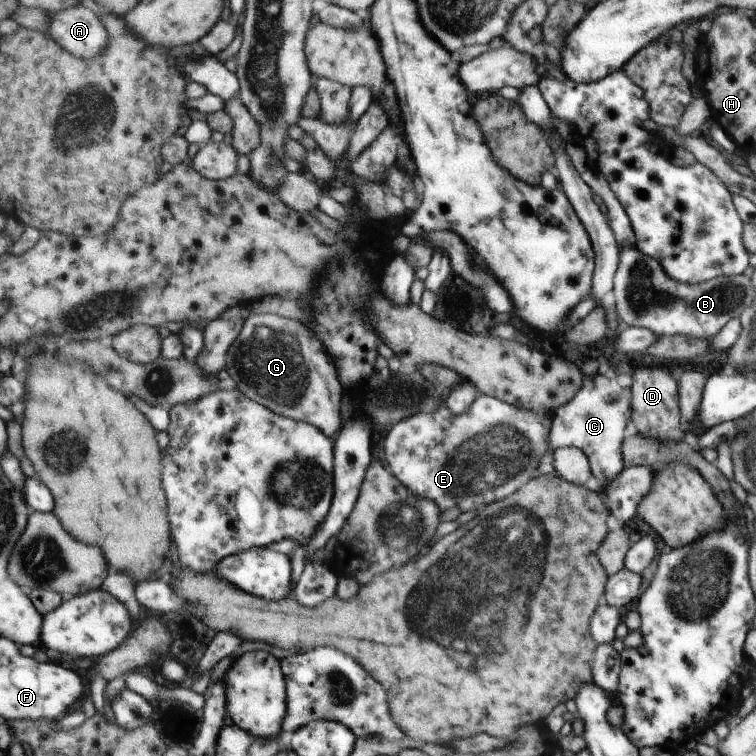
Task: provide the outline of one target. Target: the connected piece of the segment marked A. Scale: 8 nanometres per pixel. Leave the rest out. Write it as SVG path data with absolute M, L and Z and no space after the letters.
M79 5L53 12L47 34L70 53L84 59L105 53L109 46L109 35L99 15Z

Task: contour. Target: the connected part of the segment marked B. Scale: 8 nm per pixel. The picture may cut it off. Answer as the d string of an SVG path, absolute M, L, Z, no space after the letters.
M627 241L618 248L618 265L612 278L616 316L629 327L645 327L661 335L685 335L711 339L723 324L738 317L754 299L749 275L715 277L710 281L688 285L675 282L662 270L659 262Z

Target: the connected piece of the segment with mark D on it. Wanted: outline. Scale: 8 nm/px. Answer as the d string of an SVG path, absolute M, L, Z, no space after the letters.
M657 367L637 368L632 374L630 417L638 433L660 441L690 441L688 422L681 422L679 418L679 378L675 378L671 370L659 370Z

